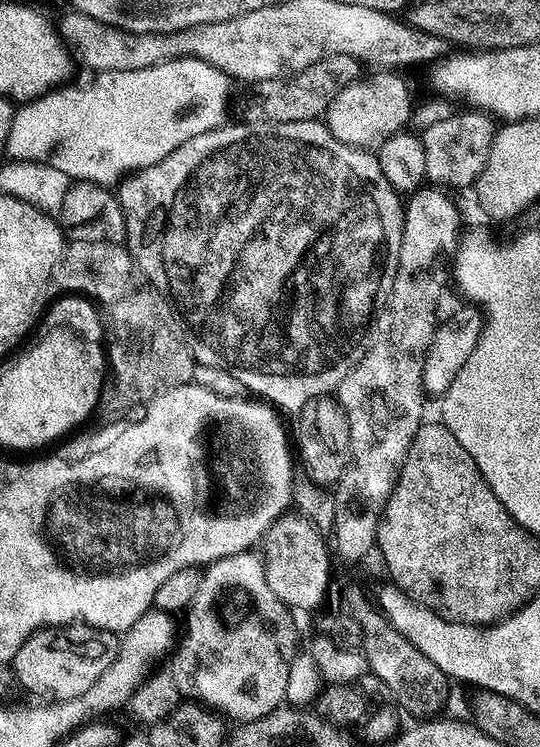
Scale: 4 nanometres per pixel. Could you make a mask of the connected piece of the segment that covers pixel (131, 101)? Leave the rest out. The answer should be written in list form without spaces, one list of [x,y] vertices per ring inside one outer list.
[[[178,57],[177,60],[162,61],[162,63],[146,69],[126,70],[125,72],[103,71],[97,78],[99,79],[92,86],[86,88],[79,88],[78,85],[69,83],[67,86],[53,88],[45,96],[40,96],[36,100],[21,103],[14,114],[14,126],[10,126],[7,155],[20,160],[47,161],[64,171],[73,181],[89,181],[94,184],[116,186],[129,174],[162,162],[162,158],[166,158],[174,150],[178,150],[178,146],[182,146],[182,142],[190,142],[190,138],[194,138],[198,134],[206,134],[210,130],[219,128],[228,102],[230,77],[222,70],[216,69],[210,62],[199,60],[196,57]]]

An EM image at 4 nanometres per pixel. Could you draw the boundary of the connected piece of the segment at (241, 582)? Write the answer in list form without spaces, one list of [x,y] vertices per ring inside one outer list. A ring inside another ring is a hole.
[[[249,550],[233,556],[223,556],[207,567],[198,594],[195,594],[190,605],[192,637],[184,645],[179,645],[181,648],[175,651],[176,658],[170,668],[181,697],[199,702],[235,722],[257,720],[285,703],[288,661],[297,647],[293,613],[288,605],[280,601],[278,594],[270,590],[263,559],[254,553]]]

